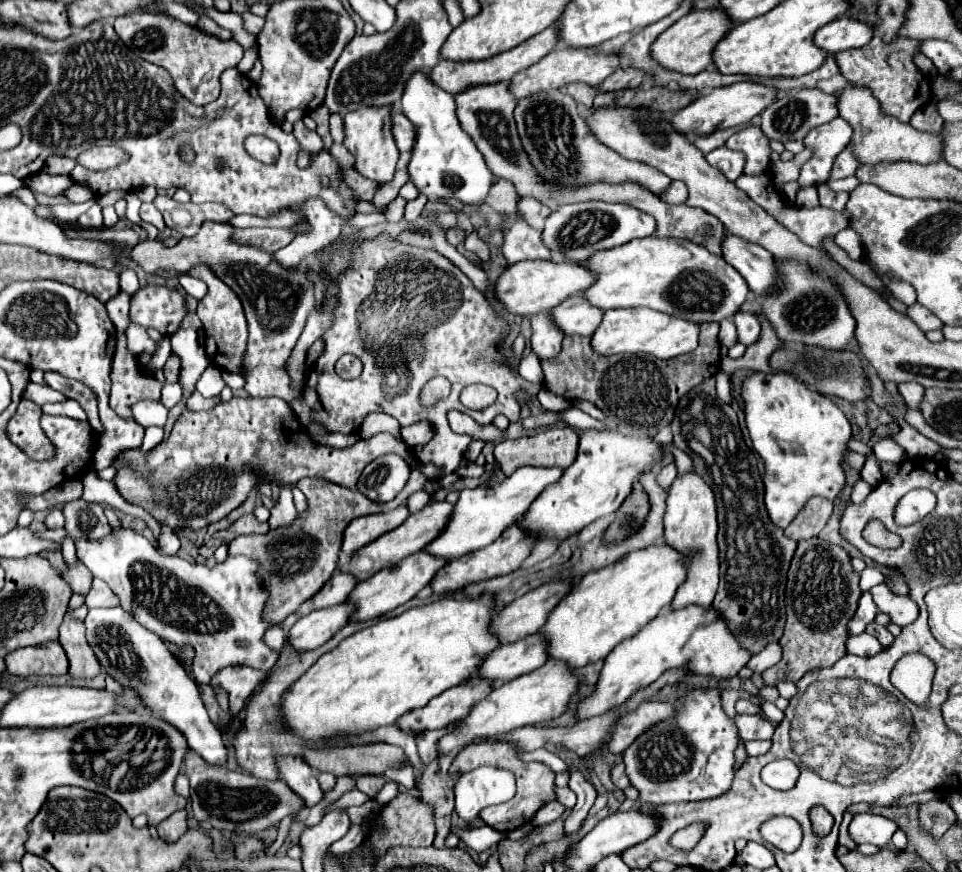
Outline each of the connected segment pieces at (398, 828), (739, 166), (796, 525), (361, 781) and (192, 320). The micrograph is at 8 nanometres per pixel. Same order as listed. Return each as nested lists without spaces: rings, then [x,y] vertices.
[[[399,793],[391,803],[387,803],[379,811],[377,821],[385,829],[383,835],[367,837],[377,855],[393,845],[429,847],[435,839],[433,809],[407,793]]]
[[[719,147],[711,151],[707,157],[707,163],[711,167],[717,167],[729,181],[735,181],[739,175],[743,175],[743,165],[745,165],[745,155],[739,151],[731,151],[727,147]]]
[[[811,497],[811,501],[807,501],[807,505],[795,517],[795,521],[791,521],[791,525],[785,529],[785,535],[795,541],[815,537],[825,527],[831,509],[831,501],[825,501],[823,497]]]
[[[363,775],[363,777],[357,777],[357,789],[361,793],[365,793],[369,799],[375,799],[379,789],[383,789],[385,785],[385,779],[383,777],[375,777],[375,775]]]
[[[187,297],[186,302],[187,301],[193,301],[193,304],[189,304],[189,305],[187,304],[188,315],[185,317],[183,321],[183,328],[195,327],[195,329],[198,330],[202,326],[201,321],[196,315],[196,308],[197,308],[198,301],[193,297]]]

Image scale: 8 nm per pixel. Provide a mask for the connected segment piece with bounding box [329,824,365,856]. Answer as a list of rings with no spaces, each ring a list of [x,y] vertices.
[[[352,824],[351,829],[347,834],[335,841],[329,848],[335,855],[342,855],[351,852],[355,847],[360,845],[364,840],[365,836],[360,825]]]

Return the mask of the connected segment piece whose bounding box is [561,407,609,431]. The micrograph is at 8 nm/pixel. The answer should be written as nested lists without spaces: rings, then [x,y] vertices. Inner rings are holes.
[[[575,407],[565,409],[563,415],[561,415],[561,421],[567,423],[567,425],[571,425],[571,427],[575,427],[575,429],[595,429],[595,431],[605,431],[605,429],[609,429],[603,421],[593,419],[593,417],[589,417],[587,413],[583,413],[583,411],[575,409]]]

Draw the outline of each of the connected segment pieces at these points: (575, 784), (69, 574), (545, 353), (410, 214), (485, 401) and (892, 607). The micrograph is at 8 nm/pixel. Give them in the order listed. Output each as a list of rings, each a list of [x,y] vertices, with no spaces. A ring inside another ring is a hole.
[[[575,763],[569,769],[569,787],[577,795],[577,805],[573,807],[571,817],[567,817],[567,821],[565,821],[567,835],[575,833],[583,825],[583,821],[585,821],[585,817],[587,817],[593,801],[595,801],[593,785],[587,781],[587,777],[581,773],[581,769]]]
[[[79,559],[73,565],[65,565],[65,569],[59,575],[65,577],[65,581],[67,581],[67,585],[71,587],[73,593],[79,593],[79,595],[89,593],[91,583],[93,583],[93,575]]]
[[[537,313],[531,317],[533,325],[533,337],[531,337],[531,347],[539,359],[555,357],[561,349],[563,335],[559,329],[553,325],[549,313]]]
[[[421,193],[417,199],[409,201],[409,203],[407,203],[407,207],[405,207],[405,221],[409,221],[409,223],[417,221],[417,219],[421,217],[423,209],[425,209],[425,203],[427,203],[427,197]]]
[[[469,385],[461,393],[461,403],[467,409],[485,409],[491,403],[495,403],[495,399],[497,399],[497,391],[487,385]]]
[[[885,583],[875,585],[871,589],[871,595],[873,595],[879,611],[889,613],[891,621],[897,623],[899,627],[905,627],[919,617],[919,607],[915,605],[915,601],[911,601],[911,597],[893,595]]]

